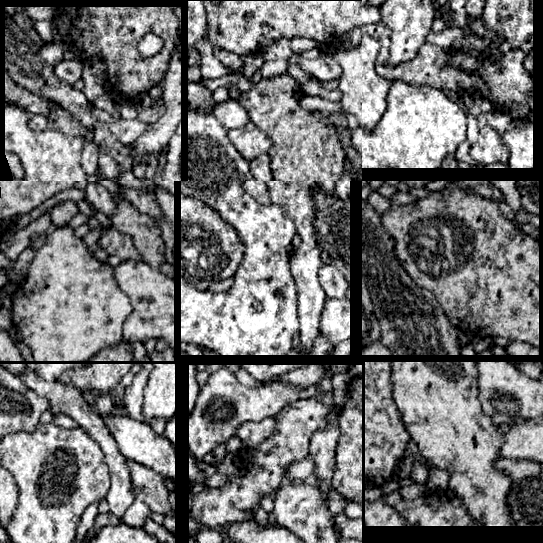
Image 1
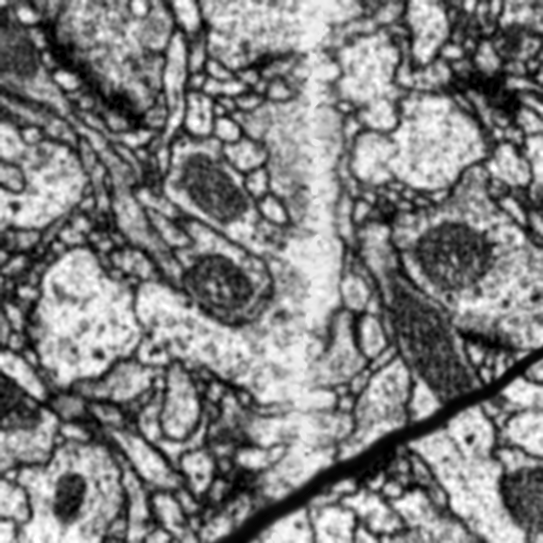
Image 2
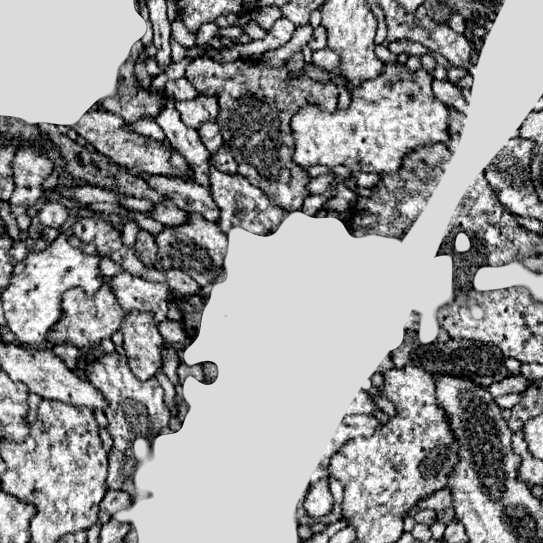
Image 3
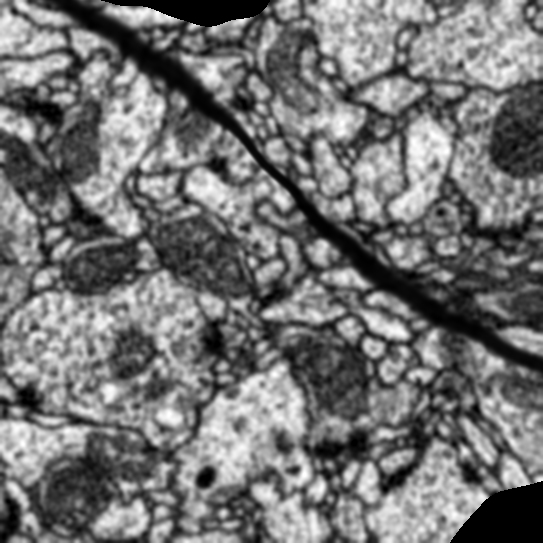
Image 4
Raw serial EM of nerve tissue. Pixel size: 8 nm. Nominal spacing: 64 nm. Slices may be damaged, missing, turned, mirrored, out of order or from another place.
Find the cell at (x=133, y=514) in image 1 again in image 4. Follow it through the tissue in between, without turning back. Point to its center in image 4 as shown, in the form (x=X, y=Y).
(x=286, y=7)

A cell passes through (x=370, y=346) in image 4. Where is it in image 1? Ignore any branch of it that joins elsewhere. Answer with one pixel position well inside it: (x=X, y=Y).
(x=261, y=167)

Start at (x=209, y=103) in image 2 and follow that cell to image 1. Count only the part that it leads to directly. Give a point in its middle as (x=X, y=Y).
(x=196, y=94)

